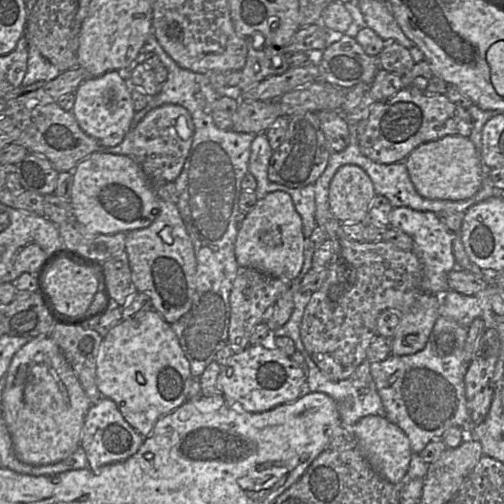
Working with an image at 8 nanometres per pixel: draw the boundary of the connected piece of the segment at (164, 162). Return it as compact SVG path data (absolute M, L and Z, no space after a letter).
M177 104L156 107L138 123L134 130L132 157L155 189L174 182L181 173L192 145L194 129L189 111Z

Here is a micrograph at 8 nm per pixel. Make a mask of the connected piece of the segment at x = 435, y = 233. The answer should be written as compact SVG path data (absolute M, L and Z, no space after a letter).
M395 207L389 215L389 226L408 234L413 240L412 252L422 264L423 277L420 290L424 293L443 294L450 290L447 277L451 270L458 268L452 251L452 232L442 224L436 213L417 211L409 207Z

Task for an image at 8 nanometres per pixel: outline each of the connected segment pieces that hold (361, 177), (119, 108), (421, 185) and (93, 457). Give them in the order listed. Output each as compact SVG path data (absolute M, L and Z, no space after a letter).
M344 165L331 180L329 209L341 223L365 222L375 196L367 173L357 165Z
M109 71L82 82L75 94L72 113L80 128L95 139L101 147L119 145L130 129L136 113L131 96L132 87L125 76L118 71Z
M447 135L437 140L428 141L425 143L422 143L421 145L417 146L404 160L404 163L407 167L410 179L416 189L416 191L424 198L427 199L444 199L444 200L464 200L472 197L481 187L482 180L483 180L483 163L481 160L481 154L478 155L476 148L472 141L469 139L469 137L463 137L460 135Z
M102 397L88 409L81 431L80 446L85 450L88 468L99 474L103 466L124 461L140 448L144 437L122 416L117 404L110 398Z

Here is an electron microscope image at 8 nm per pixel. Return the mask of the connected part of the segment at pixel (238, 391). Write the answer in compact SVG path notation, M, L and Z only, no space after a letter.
M249 345L243 351L232 354L225 365L220 366L218 384L221 395L230 406L246 412L264 412L279 405L293 402L302 394L306 382L303 370L278 348L268 348L262 345Z

